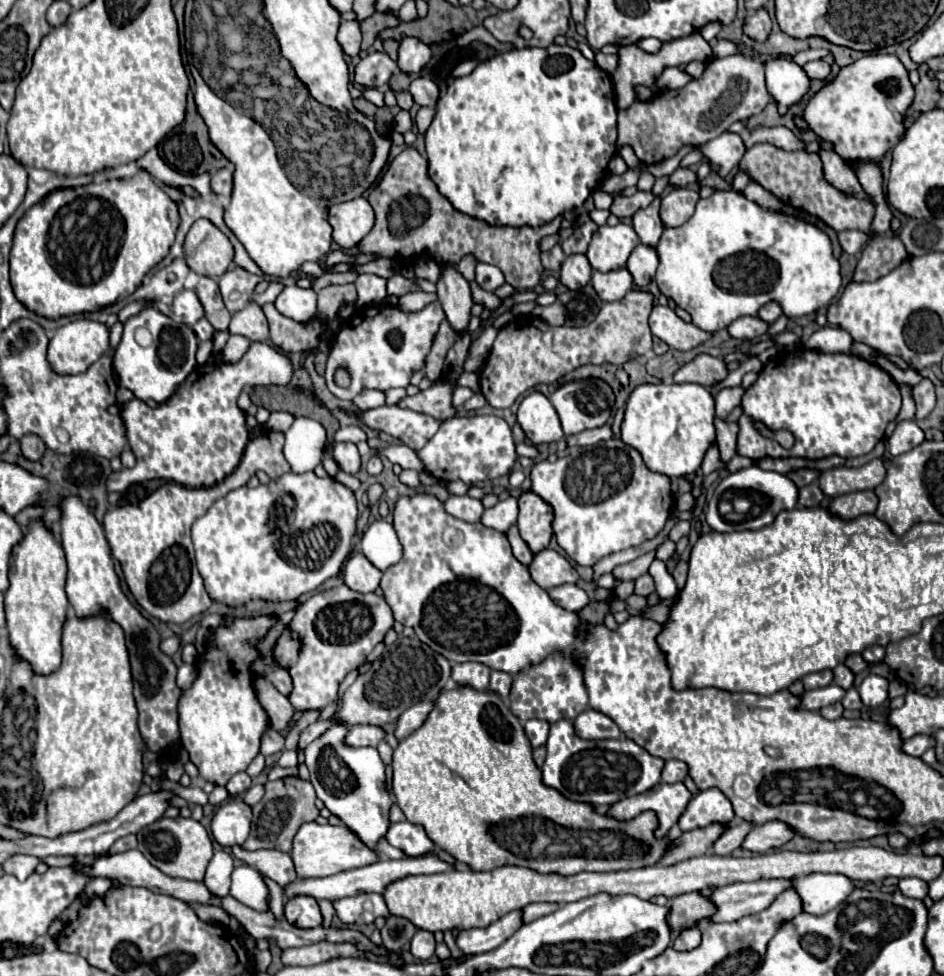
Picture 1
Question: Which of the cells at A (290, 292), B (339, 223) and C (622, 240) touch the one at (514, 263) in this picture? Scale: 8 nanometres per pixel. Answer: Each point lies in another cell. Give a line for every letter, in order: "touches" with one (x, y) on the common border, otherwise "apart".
A: apart
B: touches (374, 221)
C: apart

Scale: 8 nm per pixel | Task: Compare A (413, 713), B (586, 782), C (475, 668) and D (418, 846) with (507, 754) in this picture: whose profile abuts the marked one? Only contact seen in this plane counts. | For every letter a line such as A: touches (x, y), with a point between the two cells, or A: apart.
A: touches (419, 726)
B: touches (561, 793)
C: touches (470, 686)
D: touches (425, 832)

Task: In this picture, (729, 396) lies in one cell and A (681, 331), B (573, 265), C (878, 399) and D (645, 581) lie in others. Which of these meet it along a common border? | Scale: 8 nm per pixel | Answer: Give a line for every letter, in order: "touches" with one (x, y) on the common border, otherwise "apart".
A: apart
B: apart
C: touches (741, 396)
D: apart

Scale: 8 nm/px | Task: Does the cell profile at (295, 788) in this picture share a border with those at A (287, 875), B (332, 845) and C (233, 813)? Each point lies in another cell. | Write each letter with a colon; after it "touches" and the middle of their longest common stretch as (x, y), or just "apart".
A: touches (264, 848)
B: touches (296, 831)
C: touches (250, 825)

